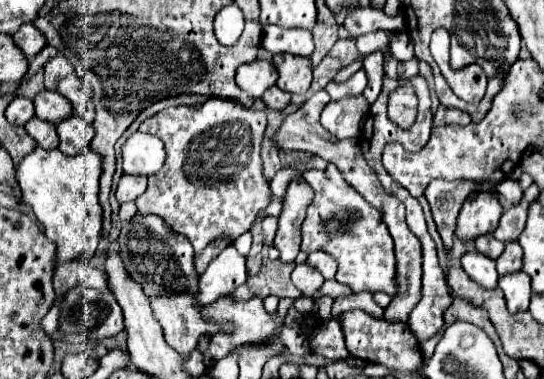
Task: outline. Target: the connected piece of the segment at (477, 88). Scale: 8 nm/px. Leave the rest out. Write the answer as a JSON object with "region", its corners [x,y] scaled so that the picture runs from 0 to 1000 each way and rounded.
{"region":[[[814,82],[814,98],[792,98],[792,145],[800,166],[807,172],[814,203],[822,208],[833,245],[858,266],[858,272],[881,272],[888,261],[892,230],[895,230],[895,198],[881,172],[858,172],[851,182],[833,182],[825,166],[825,92]]]}

